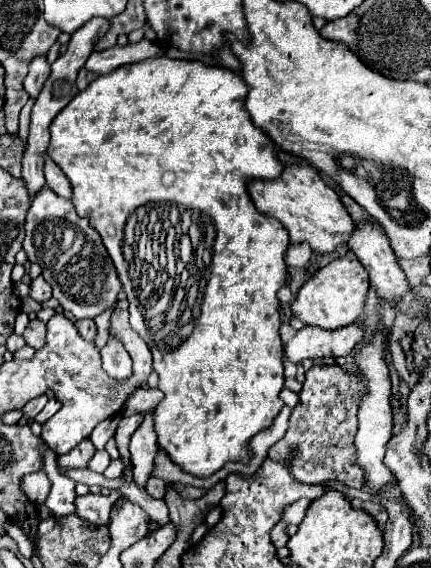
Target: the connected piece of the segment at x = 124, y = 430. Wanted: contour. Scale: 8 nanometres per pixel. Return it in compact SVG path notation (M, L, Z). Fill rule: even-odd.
M141 413L131 415L131 417L123 417L121 423L119 423L119 427L117 427L117 433L115 433L117 449L121 453L121 461L123 461L125 469L129 469L129 449L127 449L127 445L129 445L131 435L135 433L137 425L141 425Z

